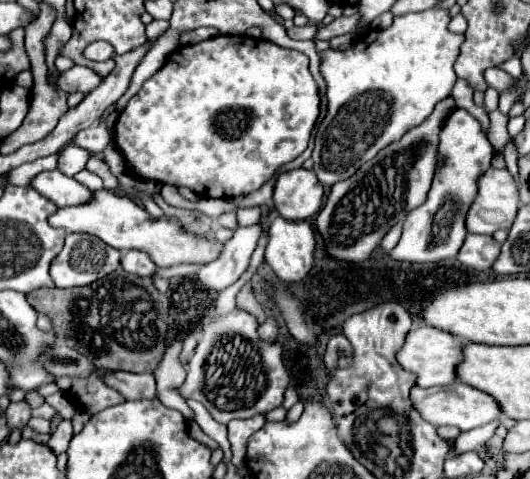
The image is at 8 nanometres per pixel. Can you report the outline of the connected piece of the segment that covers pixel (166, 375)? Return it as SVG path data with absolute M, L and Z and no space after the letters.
M173 339L169 349L165 351L159 367L153 373L157 379L157 399L163 405L183 413L189 421L193 421L193 411L187 407L185 399L179 395L179 385L185 381L185 375L187 375L187 371L181 367L181 363L177 359L179 351L181 351L181 341Z

